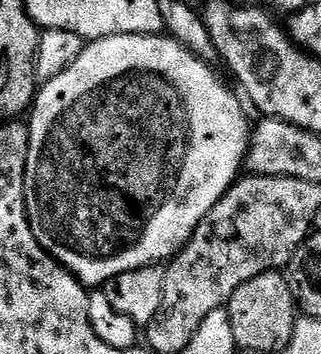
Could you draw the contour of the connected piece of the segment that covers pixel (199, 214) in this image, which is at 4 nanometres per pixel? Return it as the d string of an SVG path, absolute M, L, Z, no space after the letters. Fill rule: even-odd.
M112 34L106 38L92 39L63 73L48 79L38 89L27 118L29 128L29 151L25 165L27 216L31 232L35 232L35 240L39 240L42 248L56 262L68 268L86 288L104 287L107 280L123 272L131 272L135 268L161 264L172 259L178 250L189 243L189 237L193 235L197 225L205 219L207 212L211 212L211 208L215 208L217 201L229 191L230 186L242 173L245 155L249 152L251 121L249 122L244 108L241 107L242 99L238 91L228 81L225 83L213 69L210 63L198 58L174 38L161 34Z

